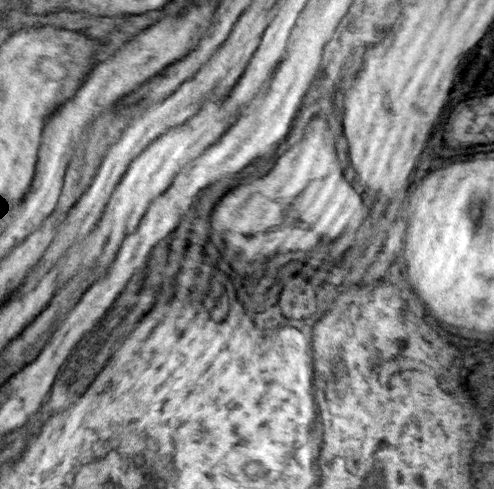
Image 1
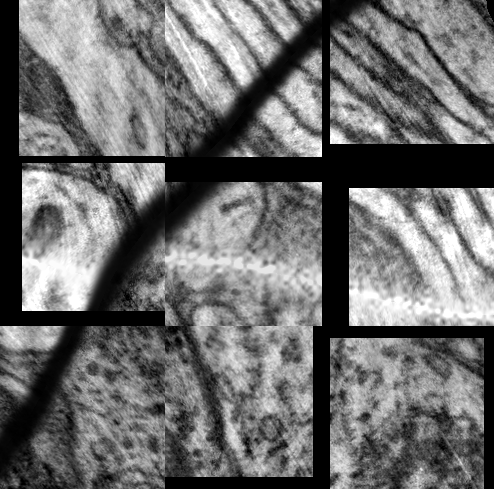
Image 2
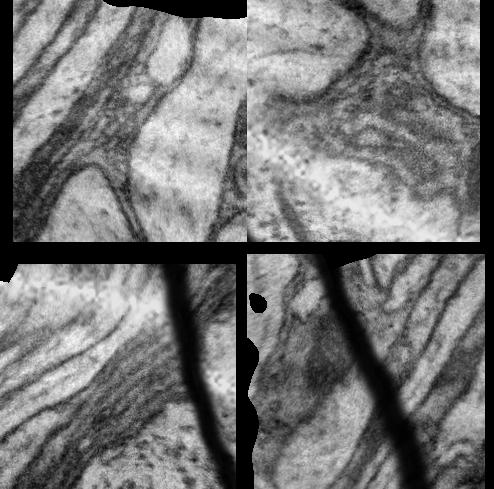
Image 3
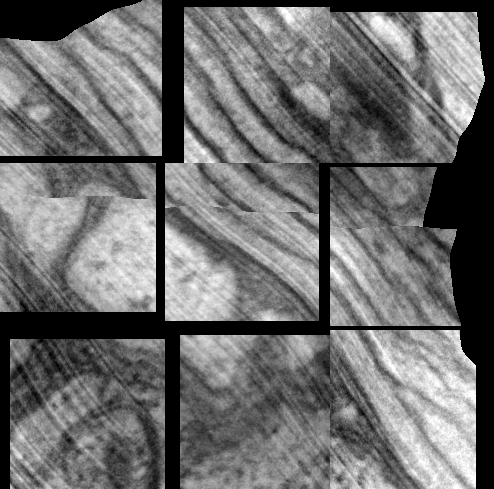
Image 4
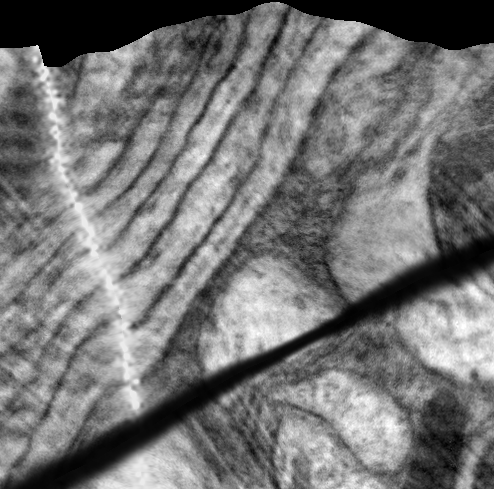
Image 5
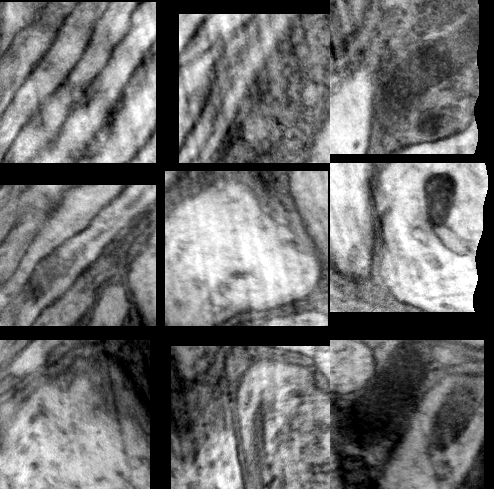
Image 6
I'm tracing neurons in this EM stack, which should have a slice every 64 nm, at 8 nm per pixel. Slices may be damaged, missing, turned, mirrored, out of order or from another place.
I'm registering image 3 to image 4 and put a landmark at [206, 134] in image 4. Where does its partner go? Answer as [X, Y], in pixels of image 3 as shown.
[458, 388]

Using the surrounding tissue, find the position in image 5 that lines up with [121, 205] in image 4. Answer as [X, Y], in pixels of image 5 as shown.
[287, 259]

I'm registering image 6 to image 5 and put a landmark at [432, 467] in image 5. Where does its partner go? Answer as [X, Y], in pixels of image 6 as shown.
[391, 392]

